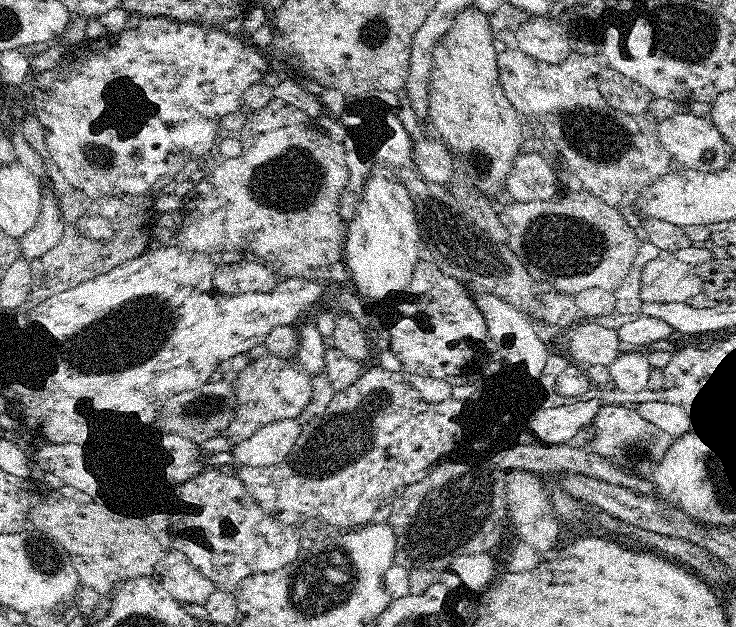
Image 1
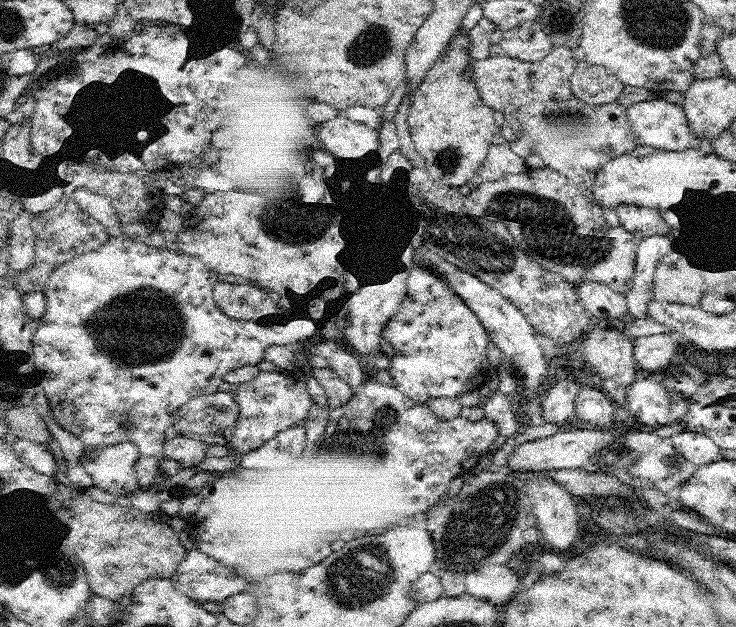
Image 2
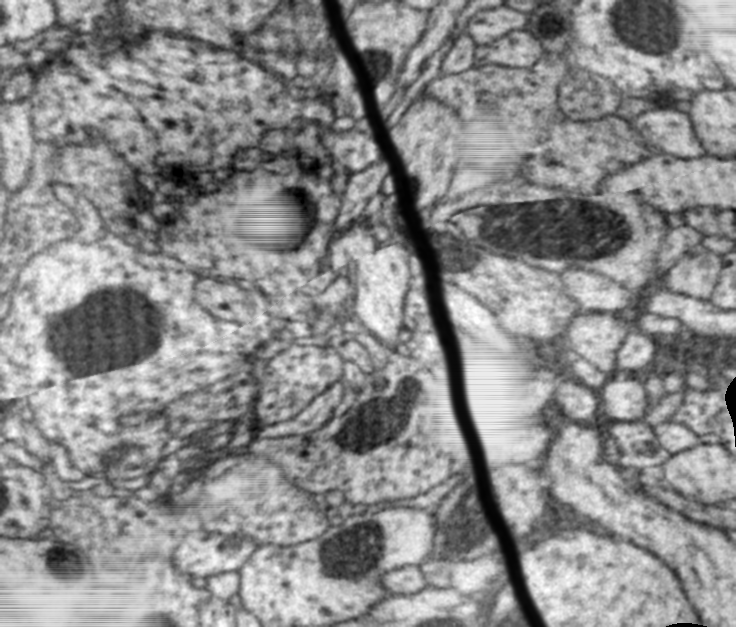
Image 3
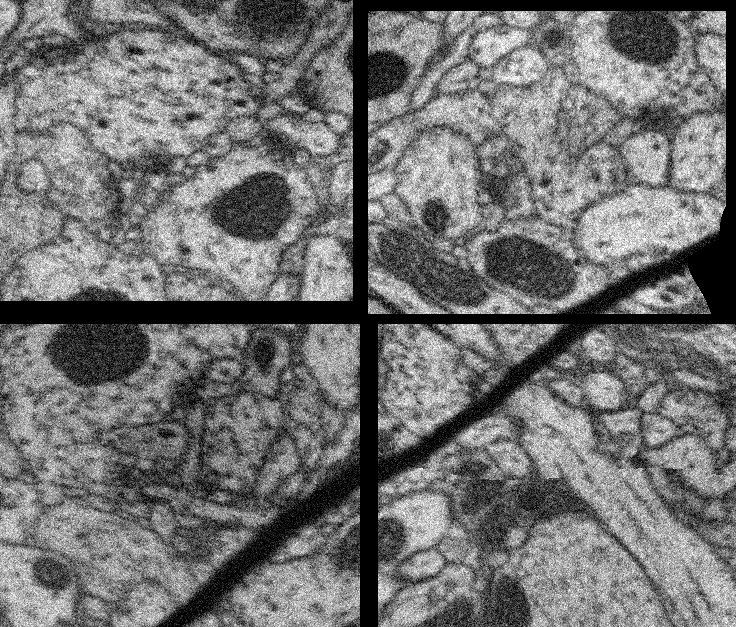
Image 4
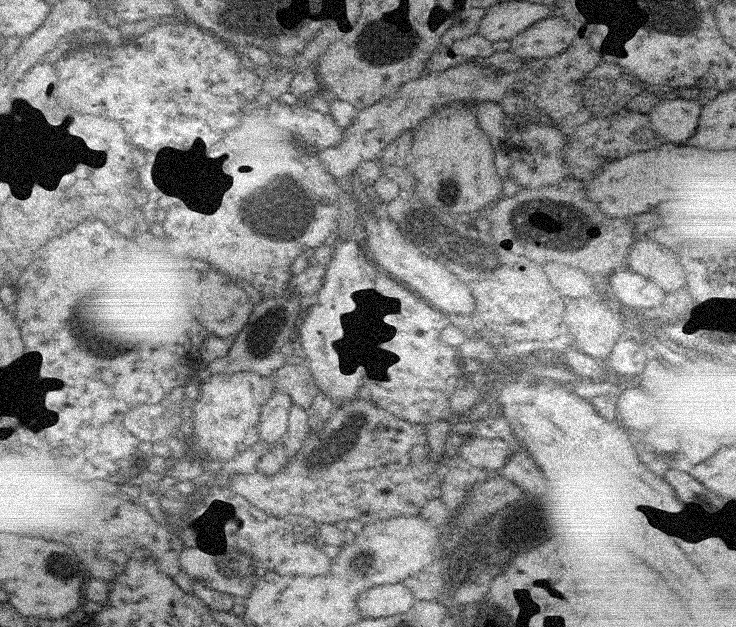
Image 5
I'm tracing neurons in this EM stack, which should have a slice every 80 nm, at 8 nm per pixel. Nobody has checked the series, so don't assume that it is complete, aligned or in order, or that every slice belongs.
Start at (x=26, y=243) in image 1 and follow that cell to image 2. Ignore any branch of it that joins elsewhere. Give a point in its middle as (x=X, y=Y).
(x=17, y=149)

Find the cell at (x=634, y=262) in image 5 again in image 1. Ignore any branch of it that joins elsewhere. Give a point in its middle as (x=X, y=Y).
(x=666, y=281)

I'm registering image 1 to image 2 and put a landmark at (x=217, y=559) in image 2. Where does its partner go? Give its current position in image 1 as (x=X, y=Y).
(x=196, y=556)

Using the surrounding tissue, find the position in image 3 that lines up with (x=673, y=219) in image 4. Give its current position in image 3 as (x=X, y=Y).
(x=734, y=175)

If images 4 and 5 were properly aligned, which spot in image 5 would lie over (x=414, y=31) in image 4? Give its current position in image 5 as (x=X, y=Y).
(x=424, y=2)

